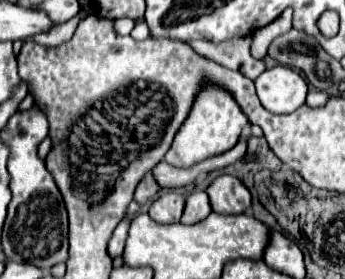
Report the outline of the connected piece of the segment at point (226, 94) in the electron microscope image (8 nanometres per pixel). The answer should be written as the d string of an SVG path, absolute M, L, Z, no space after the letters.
M202 83L190 113L182 123L182 127L178 129L174 143L164 159L174 167L192 167L206 157L220 155L236 145L240 131L246 123L248 123L248 117L244 117L244 113L240 111L240 105L236 103L236 99L228 89L222 89L220 85L212 85L212 83Z

